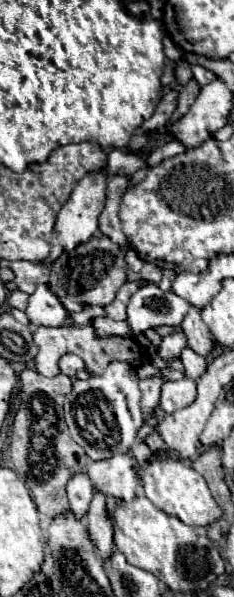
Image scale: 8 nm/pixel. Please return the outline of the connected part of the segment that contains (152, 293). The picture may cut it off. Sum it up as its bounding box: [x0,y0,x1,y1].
[127,284,191,336]

